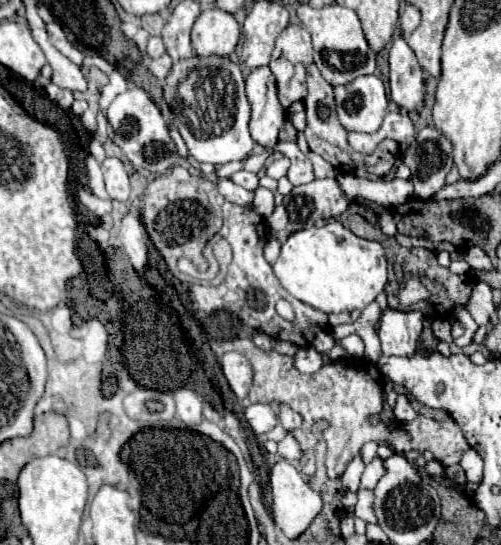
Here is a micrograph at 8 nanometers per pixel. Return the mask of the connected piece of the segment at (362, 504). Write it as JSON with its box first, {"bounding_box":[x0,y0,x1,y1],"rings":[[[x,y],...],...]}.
{"bounding_box":[355,490,377,522],"rings":[[[359,490],[357,496],[359,496],[359,502],[355,506],[355,516],[365,520],[365,522],[377,522],[375,514],[373,514],[373,492],[371,490]]]}

